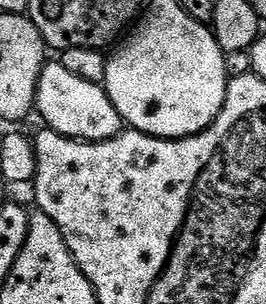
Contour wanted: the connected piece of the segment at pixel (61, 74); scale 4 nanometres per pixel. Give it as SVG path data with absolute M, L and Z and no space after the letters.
M58 60L45 65L40 74L40 87L36 90L35 109L44 117L43 125L57 130L67 138L79 138L85 142L101 142L120 133L122 119L114 108L110 96L103 85L90 80L78 80L71 72L66 72Z

